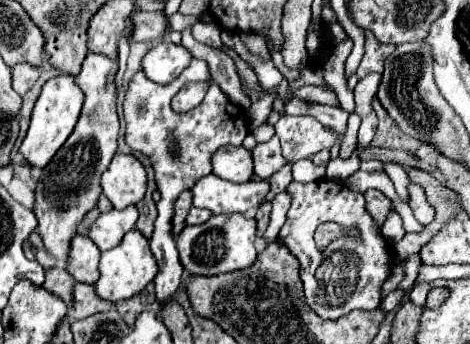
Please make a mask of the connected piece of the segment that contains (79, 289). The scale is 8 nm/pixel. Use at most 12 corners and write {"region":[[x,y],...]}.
{"region":[[76,283],[70,319],[108,311],[92,285]]}

